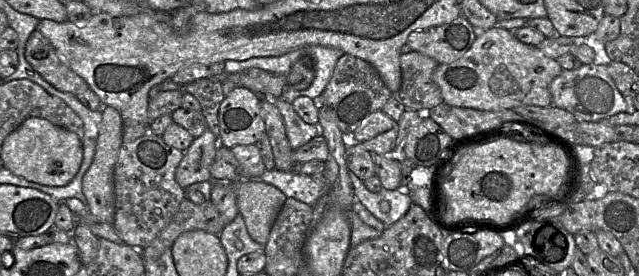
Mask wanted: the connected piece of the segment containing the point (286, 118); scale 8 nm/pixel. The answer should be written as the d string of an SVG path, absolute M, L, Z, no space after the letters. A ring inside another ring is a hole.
M280 98L273 100L273 103L282 116L286 135L292 150L301 147L312 138L321 134L320 125L305 123L296 113L291 103Z

